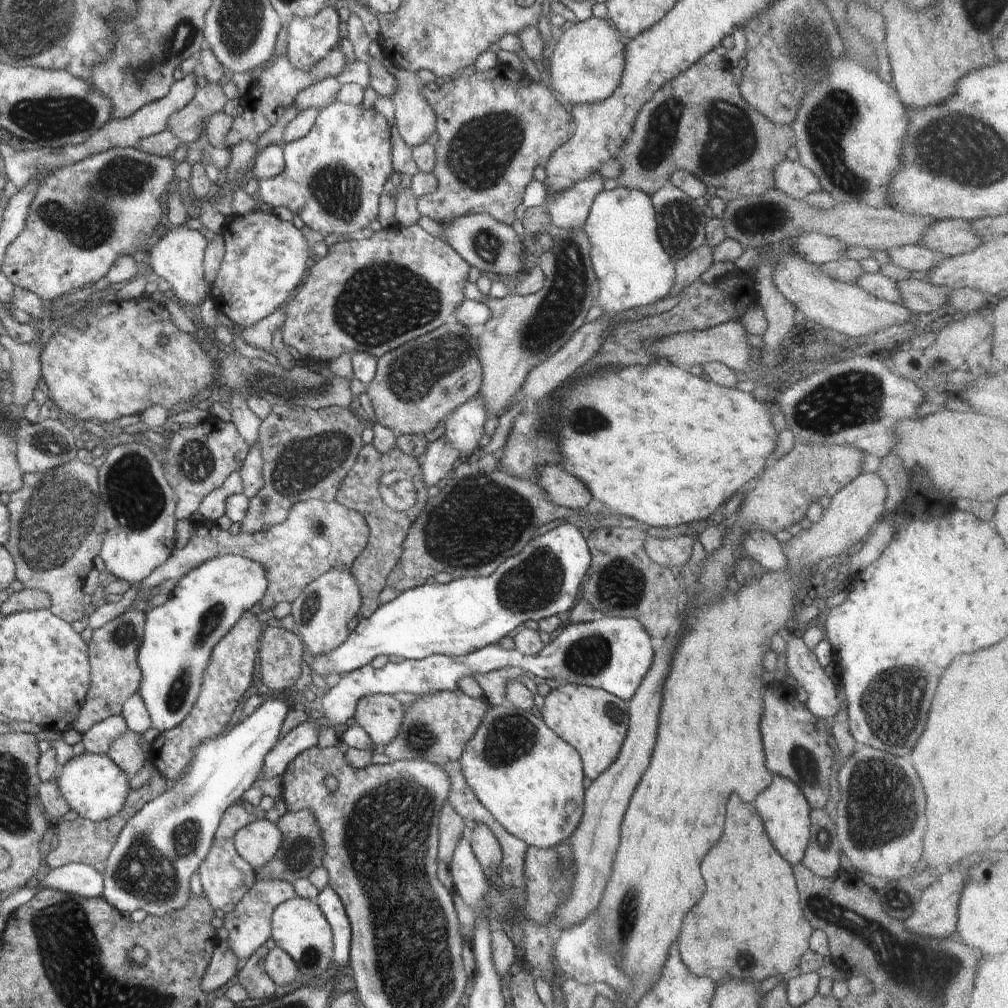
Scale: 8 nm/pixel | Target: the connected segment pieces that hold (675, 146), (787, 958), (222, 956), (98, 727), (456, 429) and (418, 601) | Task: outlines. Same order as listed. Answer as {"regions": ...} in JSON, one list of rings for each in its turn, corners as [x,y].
{"regions":[[[[712,50],[711,52],[704,54],[698,62],[692,64],[688,70],[680,72],[676,78],[668,80],[668,82],[666,82],[660,90],[654,92],[652,98],[650,98],[650,100],[648,100],[648,102],[640,108],[638,116],[634,118],[634,124],[632,124],[632,134],[630,134],[628,142],[626,142],[626,144],[622,144],[620,152],[616,154],[615,164],[620,164],[622,171],[619,176],[616,175],[616,182],[610,184],[615,184],[627,189],[636,189],[640,192],[644,192],[644,194],[647,194],[650,197],[651,194],[658,192],[660,188],[669,182],[670,177],[674,174],[674,172],[676,172],[676,170],[687,170],[690,174],[692,174],[692,176],[696,176],[696,178],[701,180],[706,186],[724,188],[734,199],[740,198],[740,196],[754,198],[754,196],[760,196],[760,194],[764,194],[764,192],[768,192],[768,190],[774,190],[774,168],[776,168],[780,162],[784,162],[784,160],[787,159],[786,152],[788,152],[788,148],[792,148],[796,144],[796,134],[794,134],[792,126],[774,124],[774,122],[770,122],[768,118],[760,114],[758,110],[752,108],[752,106],[750,106],[750,104],[748,104],[748,102],[740,96],[740,90],[738,90],[739,84],[735,82],[732,70],[733,67],[731,66],[729,60],[719,56],[716,52],[714,52],[714,50]]],[[[732,794],[730,800],[728,800],[724,836],[722,836],[720,842],[708,852],[708,856],[704,856],[704,860],[702,860],[702,876],[704,876],[704,880],[706,880],[706,894],[704,894],[704,898],[696,904],[696,908],[692,908],[692,910],[686,914],[684,926],[682,926],[680,938],[678,938],[680,956],[682,956],[684,964],[688,964],[688,968],[692,970],[692,974],[696,974],[696,976],[708,976],[708,978],[714,980],[714,984],[725,981],[726,978],[762,982],[769,976],[778,976],[778,974],[792,971],[799,966],[802,955],[809,948],[809,938],[814,928],[805,917],[804,911],[800,906],[799,892],[792,865],[787,860],[784,860],[784,857],[774,848],[757,808],[752,803],[746,804],[746,802],[742,802],[742,800],[738,798],[738,794]]],[[[218,940],[212,954],[206,972],[200,978],[200,986],[206,994],[228,984],[236,976],[241,965],[238,958],[232,954],[232,950],[228,948],[227,940]]],[[[113,715],[99,724],[94,724],[92,728],[88,728],[88,731],[82,734],[86,752],[108,755],[110,744],[116,738],[120,738],[126,730],[129,729],[121,715]]],[[[479,394],[446,416],[442,424],[445,434],[442,436],[457,448],[465,457],[467,453],[476,454],[478,444],[484,433],[484,421],[488,418],[485,406],[479,401]]],[[[563,524],[544,534],[535,536],[528,546],[511,556],[487,577],[454,579],[449,584],[429,581],[425,585],[402,591],[394,600],[380,605],[372,616],[363,618],[348,634],[344,644],[328,654],[310,656],[310,674],[317,674],[327,680],[337,679],[353,672],[370,662],[379,654],[400,656],[403,659],[420,660],[430,655],[450,655],[465,657],[478,649],[496,644],[505,636],[515,633],[527,620],[538,622],[557,614],[570,612],[578,602],[580,588],[591,563],[591,552],[580,529]]]]}

